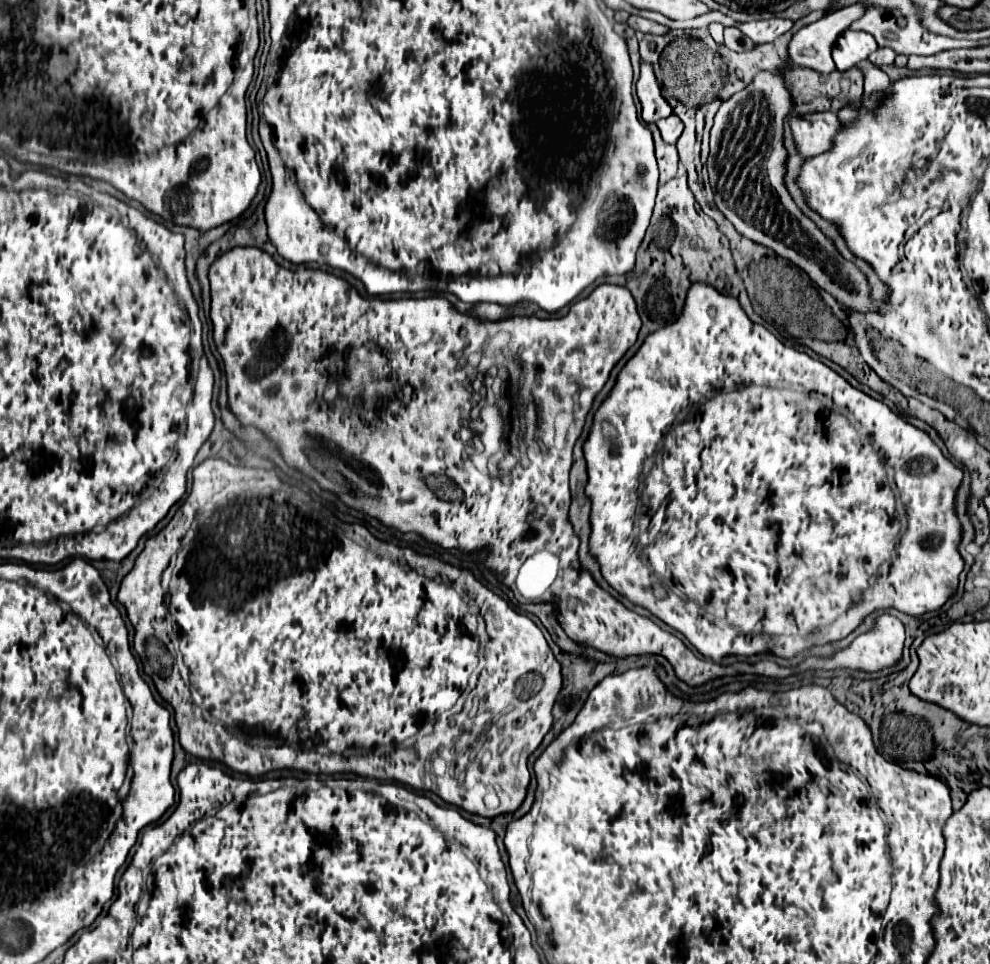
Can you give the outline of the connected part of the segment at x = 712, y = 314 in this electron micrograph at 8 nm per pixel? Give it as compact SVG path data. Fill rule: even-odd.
M693 283L691 287L689 287L689 291L687 291L687 299L685 299L685 305L683 305L683 311L681 311L681 315L677 317L677 321L675 323L671 323L671 325L665 325L665 327L661 327L659 331L655 331L655 333L651 333L651 335L647 335L645 337L645 341L643 341L643 345L639 347L639 351L625 363L625 367L621 369L621 373L617 375L617 381L615 381L615 385L613 385L613 389L611 389L611 393L603 399L603 403L601 403L601 407L595 411L595 415L593 415L593 425L591 425L591 431L589 431L589 437L587 437L587 441L583 443L583 457L585 457L585 463L587 463L587 485L585 485L585 495L591 499L591 515L589 515L589 523L591 523L591 533L589 533L589 553L597 559L597 563L599 563L599 569L601 569L601 575L603 575L603 579L619 593L619 595L623 595L623 597L627 597L633 605L641 605L641 607L645 607L651 615L655 615L657 619L661 619L663 623L667 623L669 627L673 627L675 631L679 631L679 633L683 633L683 637L703 655L703 657L707 657L707 659L713 659L713 661L717 661L717 659L721 659L721 657L727 657L727 655L747 655L747 657L751 657L751 655L757 655L757 653L763 653L763 651L771 651L771 653L775 653L775 655L779 655L779 657L783 657L783 659L791 659L791 657L795 657L795 655L799 655L799 653L803 653L803 649L809 649L809 647L813 647L813 645L825 645L825 643L835 643L835 641L841 641L841 639L845 639L851 631L855 631L861 623L863 623L863 619L867 617L867 615L871 615L875 609L897 609L897 611L901 611L901 613L907 613L907 615L923 615L923 613L929 613L929 611L935 611L935 609L939 609L939 607L943 607L945 605L945 601L957 591L957 583L959 583L959 575L961 575L961 571L963 571L963 567L965 567L965 561L963 561L963 557L959 555L959 543L961 543L961 523L959 523L959 519L957 519L957 513L955 513L955 493L957 493L957 489L959 489L959 485L961 485L961 479L963 479L963 471L959 469L959 467L955 467L947 457L943 457L943 453L941 453L941 449L931 441L931 437L925 433L925 431L921 431L921 429L917 429L917 427L913 427L913 425L909 425L907 421L903 421L901 417L897 417L887 405L883 405L881 401L877 401L870 397L869 395L865 395L863 391L859 391L859 389L853 389L841 375L837 375L835 371L831 371L827 365L823 365L821 361L817 361L817 359L811 359L807 353L801 353L801 351L795 351L795 349L791 349L791 347L785 347L775 335L771 335L765 327L761 327L761 325L757 325L757 323L753 323L747 315L745 315L745 311L741 309L741 305L733 299L733 297L729 297L729 295L721 295L721 293L717 293L715 291L715 287L709 287L707 283ZM711 389L719 389L721 393L715 393L713 397L709 397L711 395ZM829 395L837 405L843 405L842 408L839 409L832 402L832 400L827 397ZM687 407L687 411L683 411L685 413L685 419L681 419L681 423L679 423L679 419L675 419L677 417L677 413L681 411L681 409L685 409ZM601 421L609 421L609 423L613 423L615 425L615 429L619 431L619 437L617 437L617 441L609 441L609 439L605 439L605 437L601 437ZM661 435L663 435L663 449L655 455L655 467L647 473L645 477L645 492L646 496L650 496L649 499L649 524L644 523L639 519L636 524L637 538L635 539L635 545L639 547L639 551L641 551L641 559L637 559L637 551L633 551L633 543L629 543L629 535L633 535L633 526L635 521L635 511L637 506L640 504L640 495L637 491L637 481L639 481L639 473L641 473L641 463L643 463L643 459L647 457L647 455L653 455L653 451L655 451L655 447L659 445L659 441L661 441ZM883 563L888 563L889 568L891 564L891 569L889 569L889 573L887 573L887 577L875 577L877 575L877 569L883 565ZM657 589L661 589L663 591L663 595L661 597L657 597L659 593L657 593ZM757 635L763 635L763 637L767 637L765 639L765 643L755 643L755 637Z

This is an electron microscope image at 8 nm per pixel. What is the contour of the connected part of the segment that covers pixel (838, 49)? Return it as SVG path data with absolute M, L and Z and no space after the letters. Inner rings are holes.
M843 31L833 47L833 61L839 71L851 69L855 63L863 61L877 49L875 39L865 31Z

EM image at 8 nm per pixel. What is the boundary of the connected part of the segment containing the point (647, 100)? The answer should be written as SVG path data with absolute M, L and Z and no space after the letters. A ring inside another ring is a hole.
M641 61L641 73L639 73L639 81L637 81L637 97L643 105L643 119L649 121L659 121L663 117L669 117L673 111L669 107L669 103L665 101L665 97L661 95L661 87L655 79L653 73L653 65L647 61Z

